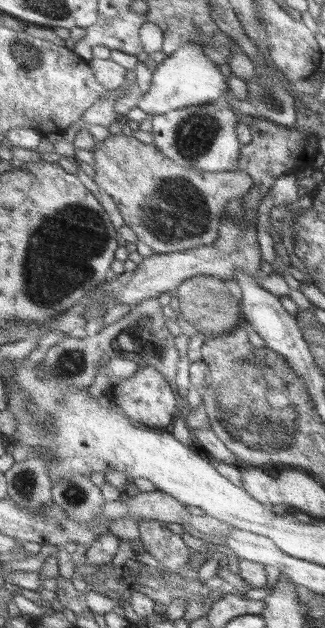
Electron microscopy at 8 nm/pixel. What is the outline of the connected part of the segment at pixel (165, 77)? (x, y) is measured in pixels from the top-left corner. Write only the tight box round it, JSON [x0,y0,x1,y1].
[138,43,230,116]

